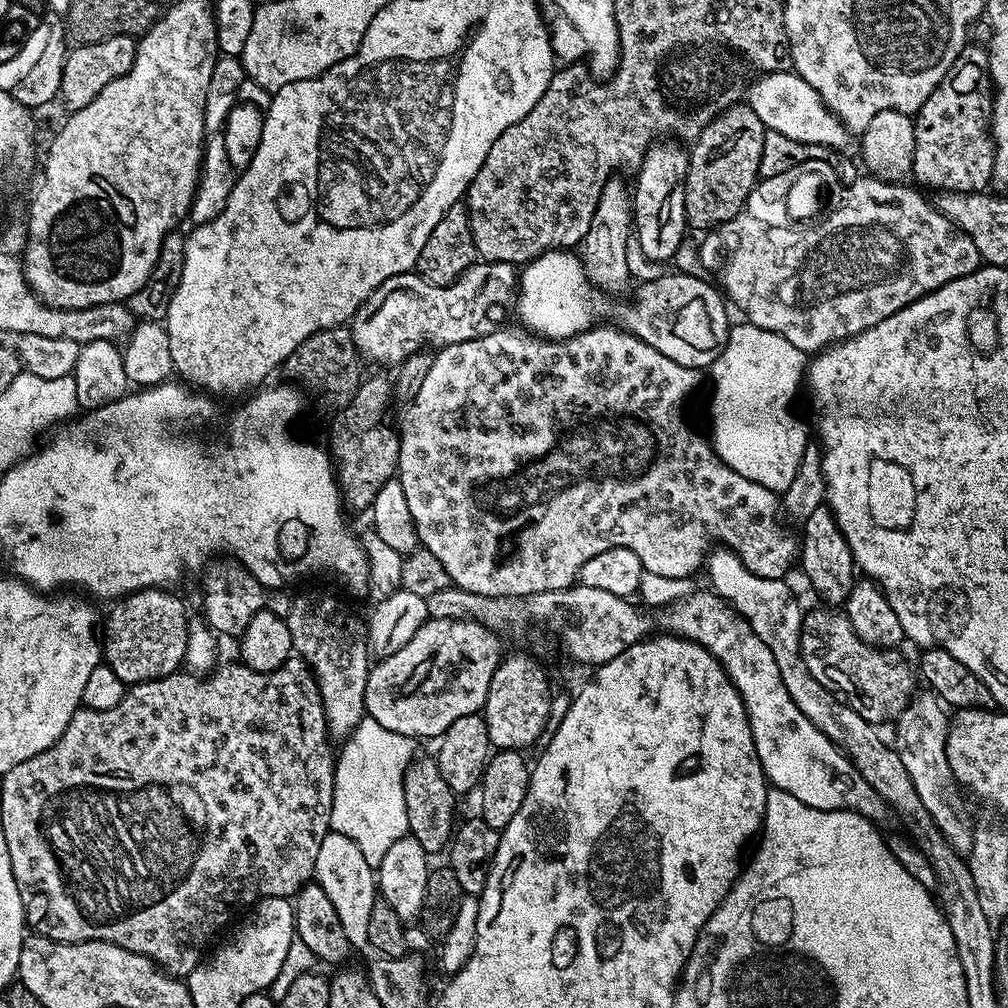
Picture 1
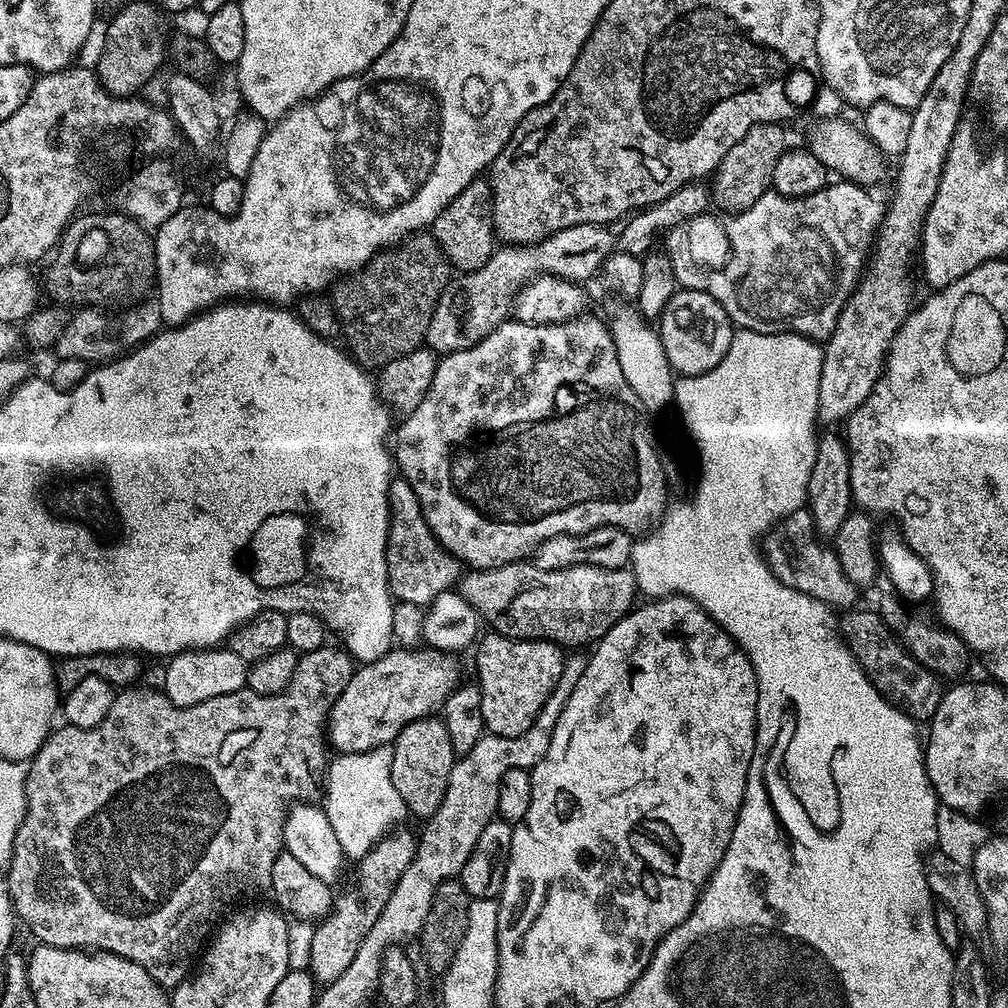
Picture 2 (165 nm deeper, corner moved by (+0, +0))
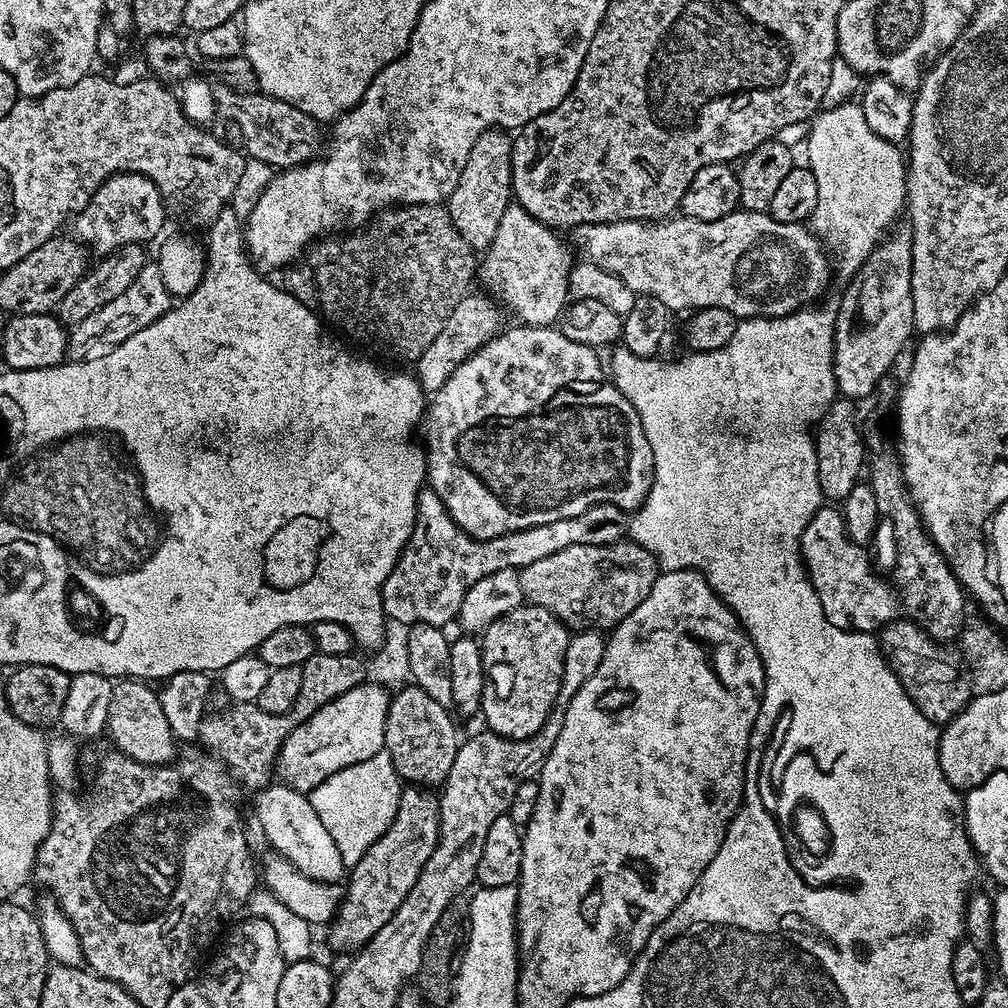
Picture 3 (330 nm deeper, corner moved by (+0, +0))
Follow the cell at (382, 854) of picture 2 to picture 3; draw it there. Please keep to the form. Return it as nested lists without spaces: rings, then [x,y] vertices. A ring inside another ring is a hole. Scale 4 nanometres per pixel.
[[[420,786],[405,787],[390,826],[347,873],[348,888],[346,884],[340,908],[327,929],[330,947],[347,954],[355,953],[368,944],[370,938],[390,922],[390,918],[394,918],[394,910],[402,906],[406,894],[410,894],[414,882],[418,882],[422,866],[426,866],[430,854],[434,854],[439,833],[440,802],[437,793]]]

